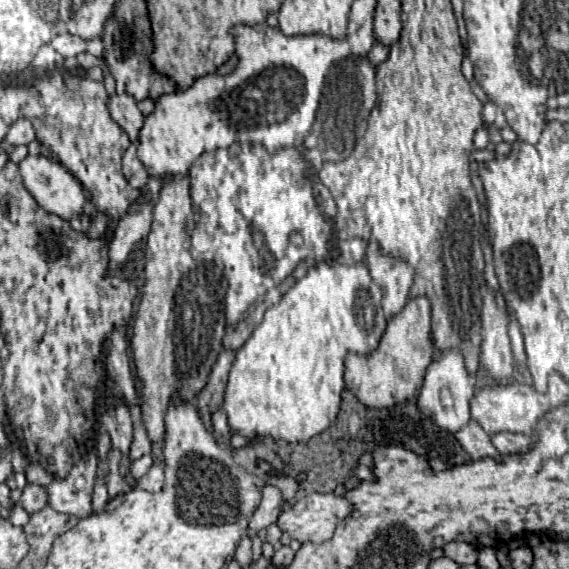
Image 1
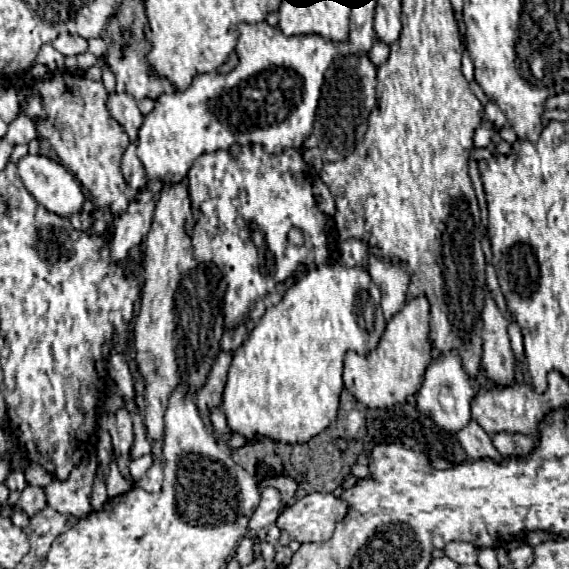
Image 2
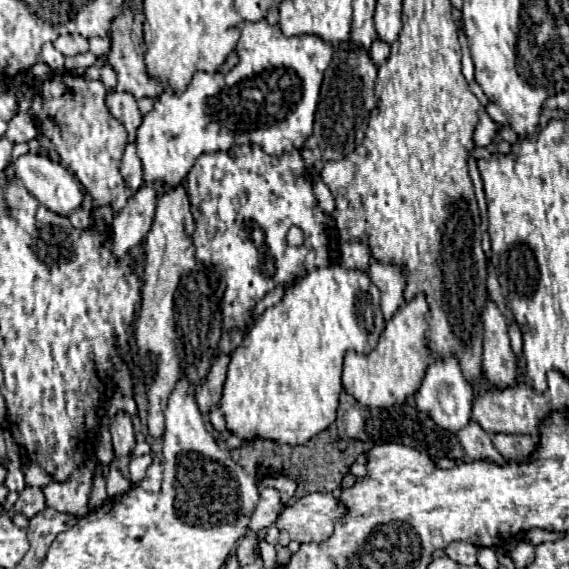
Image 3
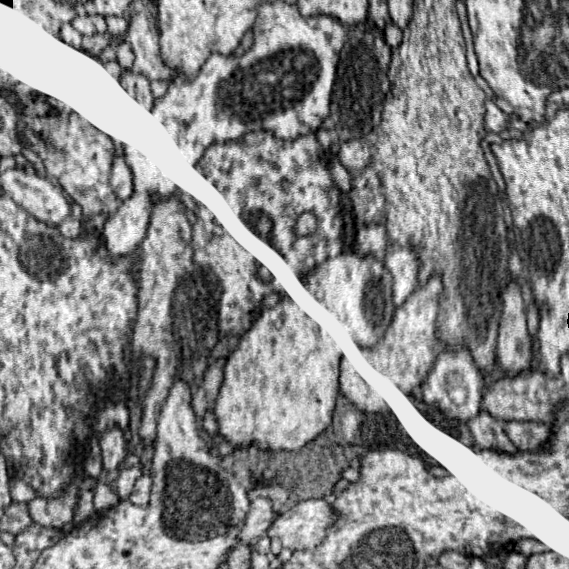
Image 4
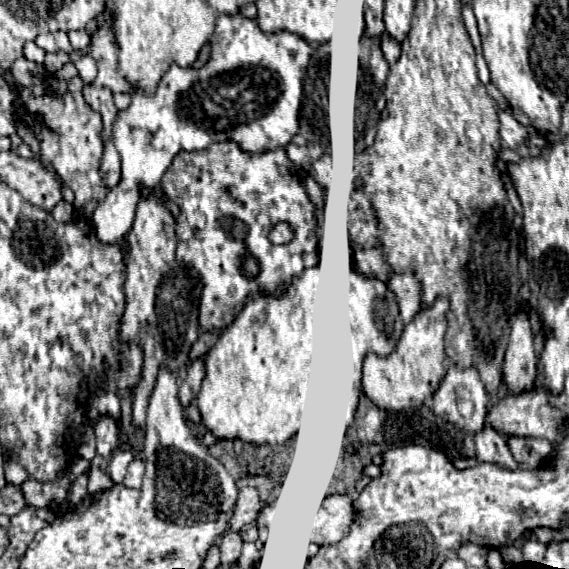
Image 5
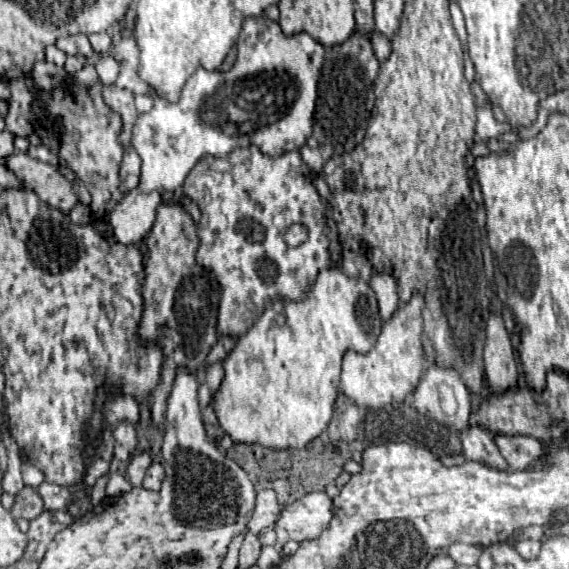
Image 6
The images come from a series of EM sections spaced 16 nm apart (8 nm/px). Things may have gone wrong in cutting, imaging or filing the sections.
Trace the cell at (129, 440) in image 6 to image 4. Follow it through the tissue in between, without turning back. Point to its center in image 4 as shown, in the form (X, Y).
(114, 445)

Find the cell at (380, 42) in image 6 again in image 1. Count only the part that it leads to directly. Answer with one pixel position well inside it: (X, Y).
(378, 55)

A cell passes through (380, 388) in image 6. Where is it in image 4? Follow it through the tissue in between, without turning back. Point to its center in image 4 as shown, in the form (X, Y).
(393, 369)

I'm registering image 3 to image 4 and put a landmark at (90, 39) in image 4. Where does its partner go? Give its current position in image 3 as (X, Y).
(72, 59)

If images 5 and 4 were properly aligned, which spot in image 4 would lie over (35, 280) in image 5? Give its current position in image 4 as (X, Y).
(41, 293)

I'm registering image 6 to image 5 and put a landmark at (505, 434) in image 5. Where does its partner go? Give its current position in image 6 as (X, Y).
(492, 432)

